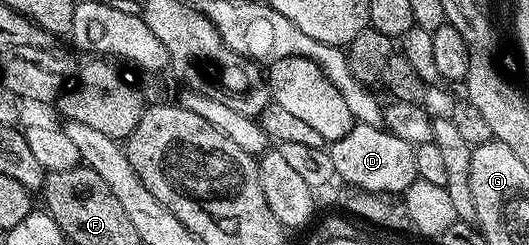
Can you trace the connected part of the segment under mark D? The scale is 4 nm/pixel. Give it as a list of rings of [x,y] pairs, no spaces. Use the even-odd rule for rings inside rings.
[[[356,123],[349,134],[330,141],[329,151],[333,158],[335,176],[358,188],[402,194],[417,178],[413,145],[397,138],[383,126],[374,128],[368,124]]]

